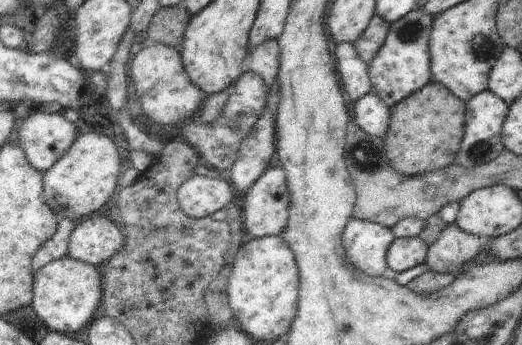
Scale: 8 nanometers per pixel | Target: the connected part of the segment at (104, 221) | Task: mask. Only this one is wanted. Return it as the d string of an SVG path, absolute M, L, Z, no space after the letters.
M90 216L79 222L69 236L68 256L90 264L103 266L125 242L118 223L105 216Z

